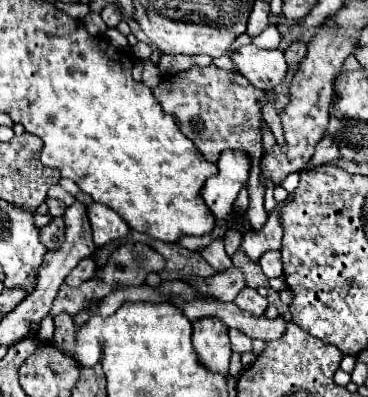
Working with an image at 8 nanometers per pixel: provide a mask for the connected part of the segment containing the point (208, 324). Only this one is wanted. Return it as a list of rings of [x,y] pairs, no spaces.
[[[200,318],[200,322],[192,324],[192,342],[198,352],[200,362],[222,376],[228,376],[230,362],[230,340],[228,328],[218,318]]]

